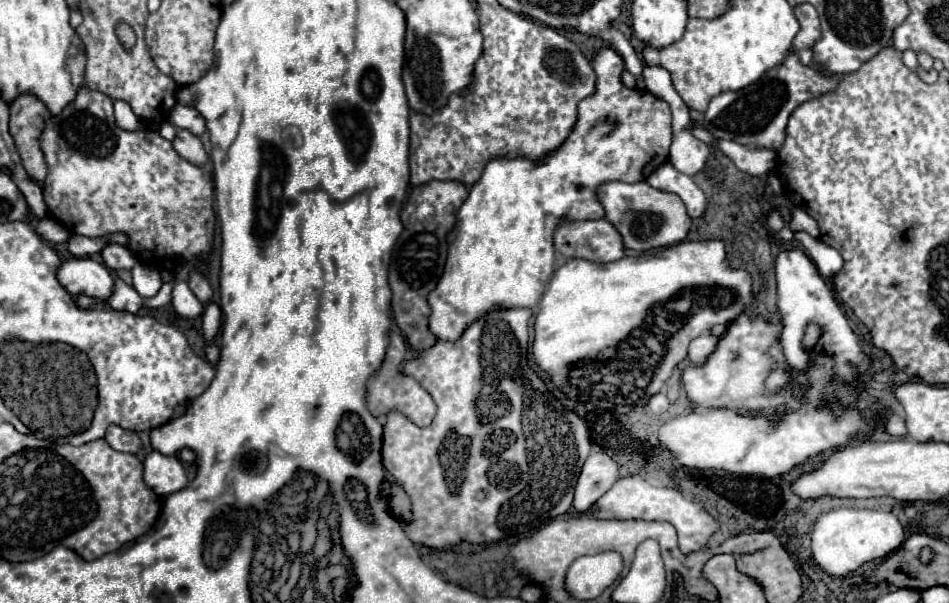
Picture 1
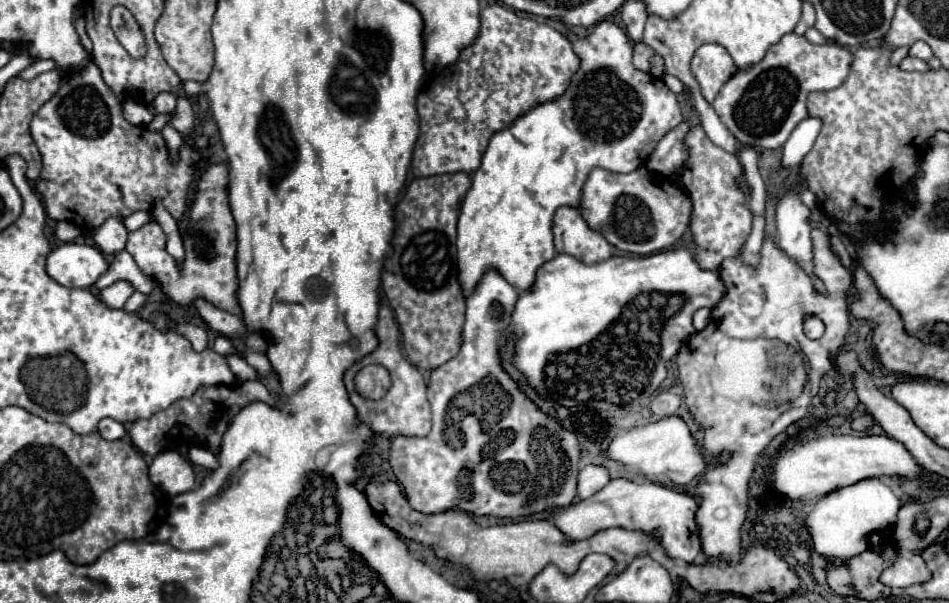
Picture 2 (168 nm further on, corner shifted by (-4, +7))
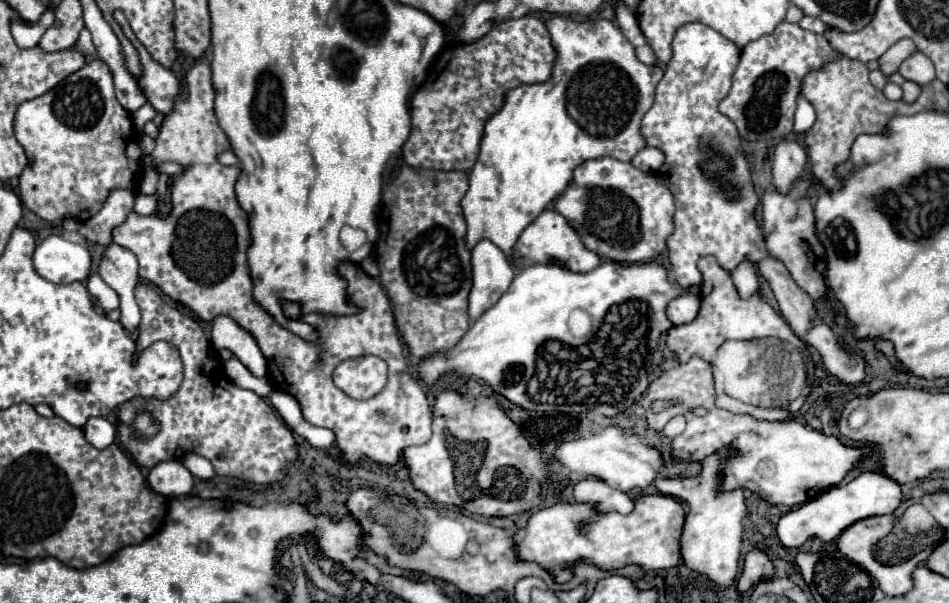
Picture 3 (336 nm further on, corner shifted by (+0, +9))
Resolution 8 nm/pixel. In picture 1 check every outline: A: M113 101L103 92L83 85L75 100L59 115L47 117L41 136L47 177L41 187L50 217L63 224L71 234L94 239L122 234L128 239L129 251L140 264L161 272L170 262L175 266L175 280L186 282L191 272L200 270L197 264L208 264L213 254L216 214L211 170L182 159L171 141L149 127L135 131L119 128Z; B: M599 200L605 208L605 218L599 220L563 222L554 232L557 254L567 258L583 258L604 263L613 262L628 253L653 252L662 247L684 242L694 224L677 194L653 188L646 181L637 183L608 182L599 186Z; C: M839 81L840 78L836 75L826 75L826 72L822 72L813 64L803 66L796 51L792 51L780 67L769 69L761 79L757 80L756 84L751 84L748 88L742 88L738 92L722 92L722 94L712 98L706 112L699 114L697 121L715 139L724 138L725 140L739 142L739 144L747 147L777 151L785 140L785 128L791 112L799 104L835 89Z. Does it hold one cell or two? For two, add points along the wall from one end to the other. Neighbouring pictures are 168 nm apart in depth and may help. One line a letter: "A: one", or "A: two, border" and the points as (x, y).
A: one
B: two, border (604, 219), (617, 230), (627, 253)
C: one

